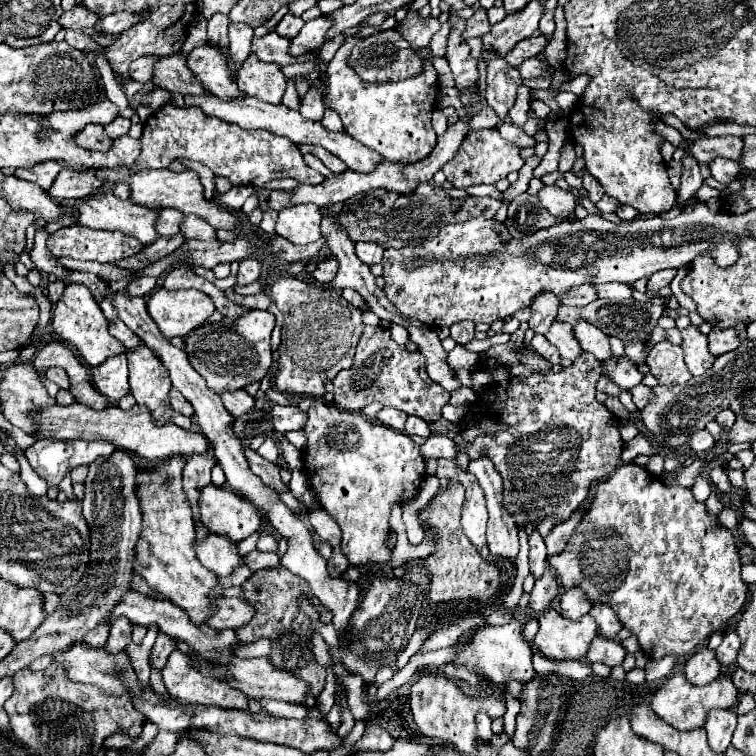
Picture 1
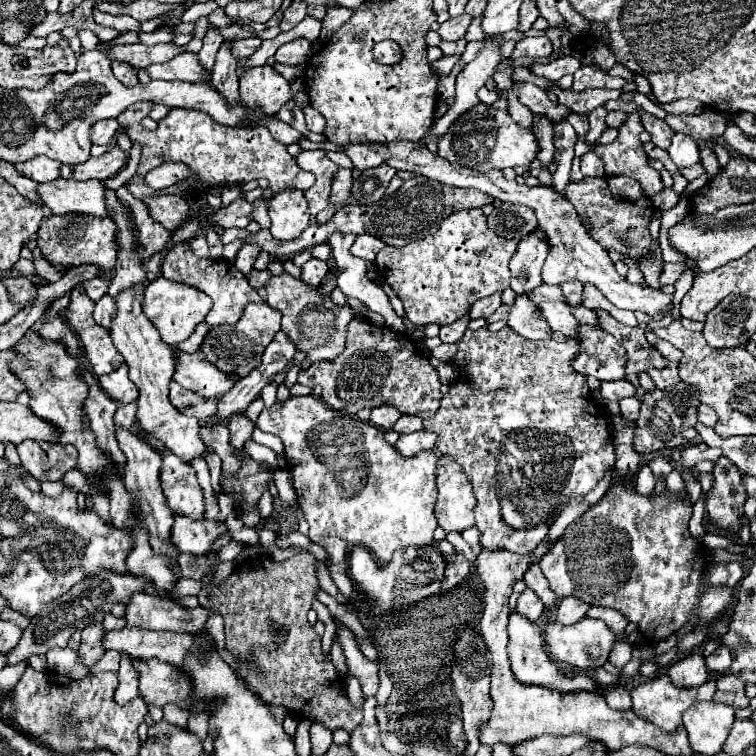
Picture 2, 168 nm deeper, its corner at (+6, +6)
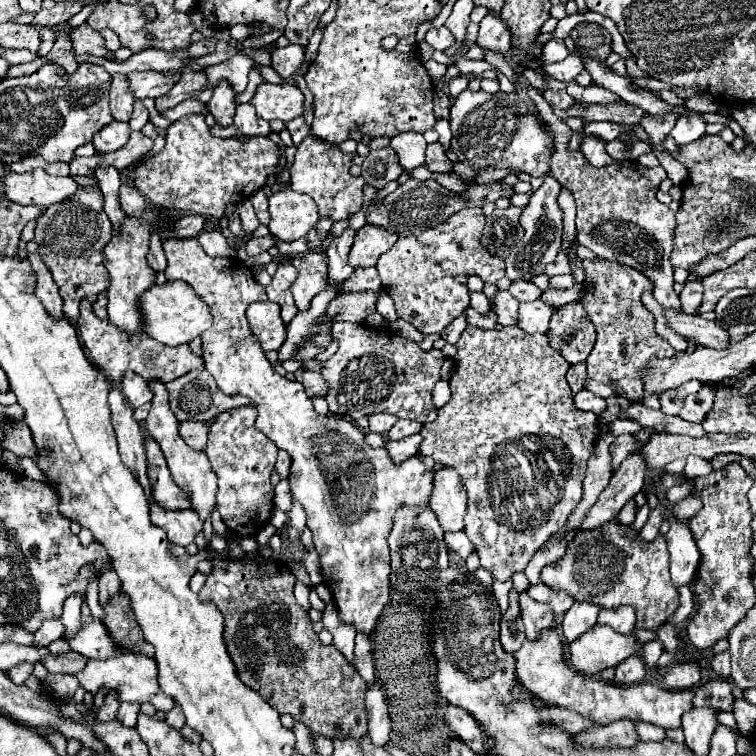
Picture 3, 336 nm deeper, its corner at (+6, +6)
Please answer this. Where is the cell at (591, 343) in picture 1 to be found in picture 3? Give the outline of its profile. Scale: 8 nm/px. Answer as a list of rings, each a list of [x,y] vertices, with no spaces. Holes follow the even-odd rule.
[[[543,300],[525,302],[519,306],[519,328],[529,334],[533,334],[533,332],[547,334],[549,320],[555,310],[559,310],[559,308],[553,308],[553,306],[545,304]]]

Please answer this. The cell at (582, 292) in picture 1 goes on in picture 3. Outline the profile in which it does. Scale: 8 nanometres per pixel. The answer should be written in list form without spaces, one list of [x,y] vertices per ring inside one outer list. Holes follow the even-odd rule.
[[[513,282],[509,292],[519,300],[519,302],[529,302],[541,298],[541,290],[533,282]]]

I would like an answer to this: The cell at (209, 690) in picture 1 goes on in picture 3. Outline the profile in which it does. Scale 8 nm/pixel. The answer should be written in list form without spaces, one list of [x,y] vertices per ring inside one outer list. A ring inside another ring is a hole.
[[[127,652],[127,654],[119,654],[115,658],[109,658],[109,660],[89,660],[85,670],[81,670],[77,674],[77,680],[91,694],[95,694],[101,686],[105,686],[109,690],[111,688],[119,690],[119,698],[123,702],[137,702],[137,704],[149,702],[159,712],[169,712],[169,710],[175,708],[173,698],[163,694],[161,688],[159,688],[159,682],[157,682],[157,662],[153,658],[143,656],[143,654]]]

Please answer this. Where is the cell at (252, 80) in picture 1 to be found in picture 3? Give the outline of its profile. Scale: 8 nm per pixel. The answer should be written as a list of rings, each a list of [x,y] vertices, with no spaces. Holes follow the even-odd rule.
[[[261,82],[251,98],[251,104],[255,106],[257,114],[261,118],[267,118],[267,120],[283,120],[283,122],[289,122],[293,120],[295,116],[301,116],[303,114],[303,92],[297,88],[297,86],[291,86],[291,84],[271,84],[271,82]]]

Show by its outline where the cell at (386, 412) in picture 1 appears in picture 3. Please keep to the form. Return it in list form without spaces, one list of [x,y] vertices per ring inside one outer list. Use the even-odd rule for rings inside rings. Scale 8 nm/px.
[[[373,414],[373,416],[369,416],[369,432],[387,434],[397,420],[399,418],[391,416],[391,414]]]

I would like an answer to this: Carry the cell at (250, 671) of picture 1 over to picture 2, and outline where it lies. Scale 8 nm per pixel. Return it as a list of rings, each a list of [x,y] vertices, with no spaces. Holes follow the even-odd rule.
[[[123,628],[103,634],[103,648],[129,654],[133,658],[159,658],[167,664],[179,666],[185,660],[193,636],[187,632],[155,632],[143,628]]]

